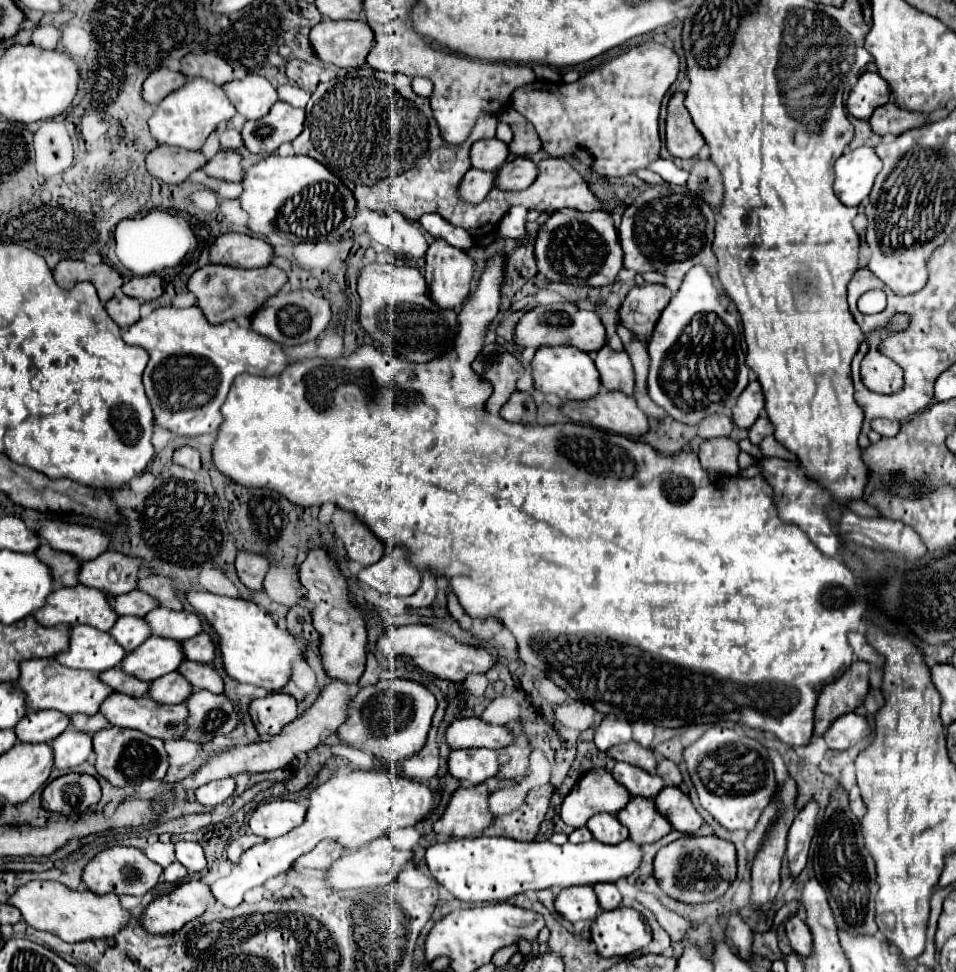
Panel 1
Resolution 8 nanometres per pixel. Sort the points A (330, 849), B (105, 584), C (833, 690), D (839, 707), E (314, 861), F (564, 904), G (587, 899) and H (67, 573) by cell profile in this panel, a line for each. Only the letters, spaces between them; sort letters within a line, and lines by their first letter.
A E
B
C D
F G
H

